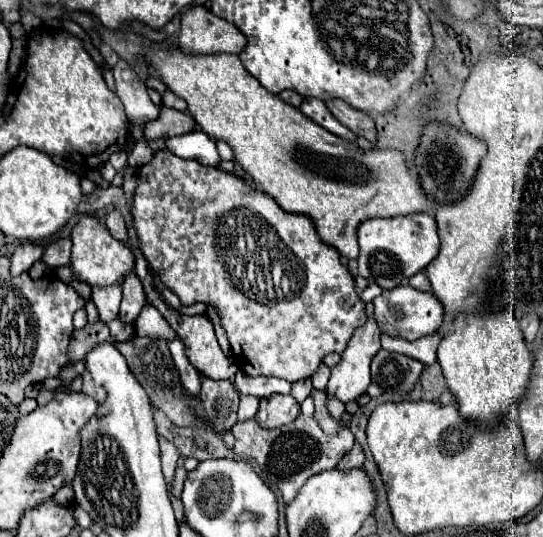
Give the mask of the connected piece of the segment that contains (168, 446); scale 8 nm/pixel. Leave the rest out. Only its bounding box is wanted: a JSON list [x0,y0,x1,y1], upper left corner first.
[159,437,179,481]

